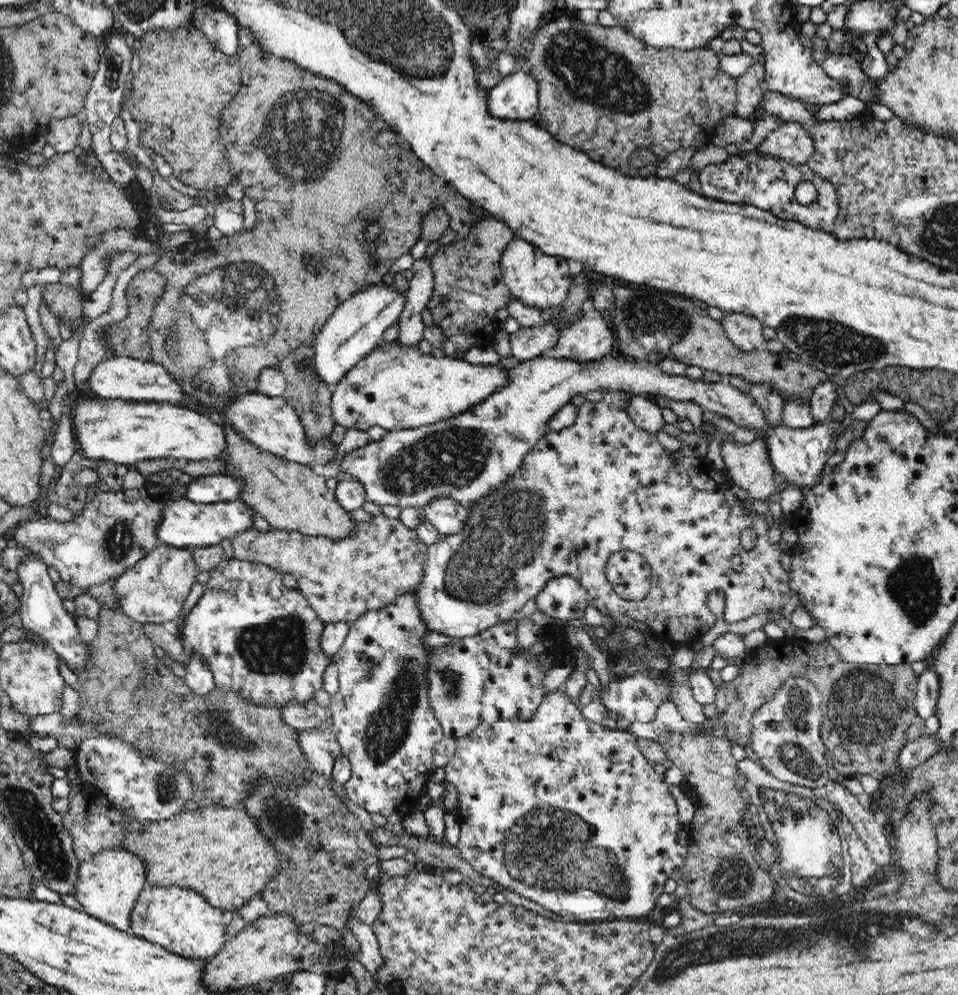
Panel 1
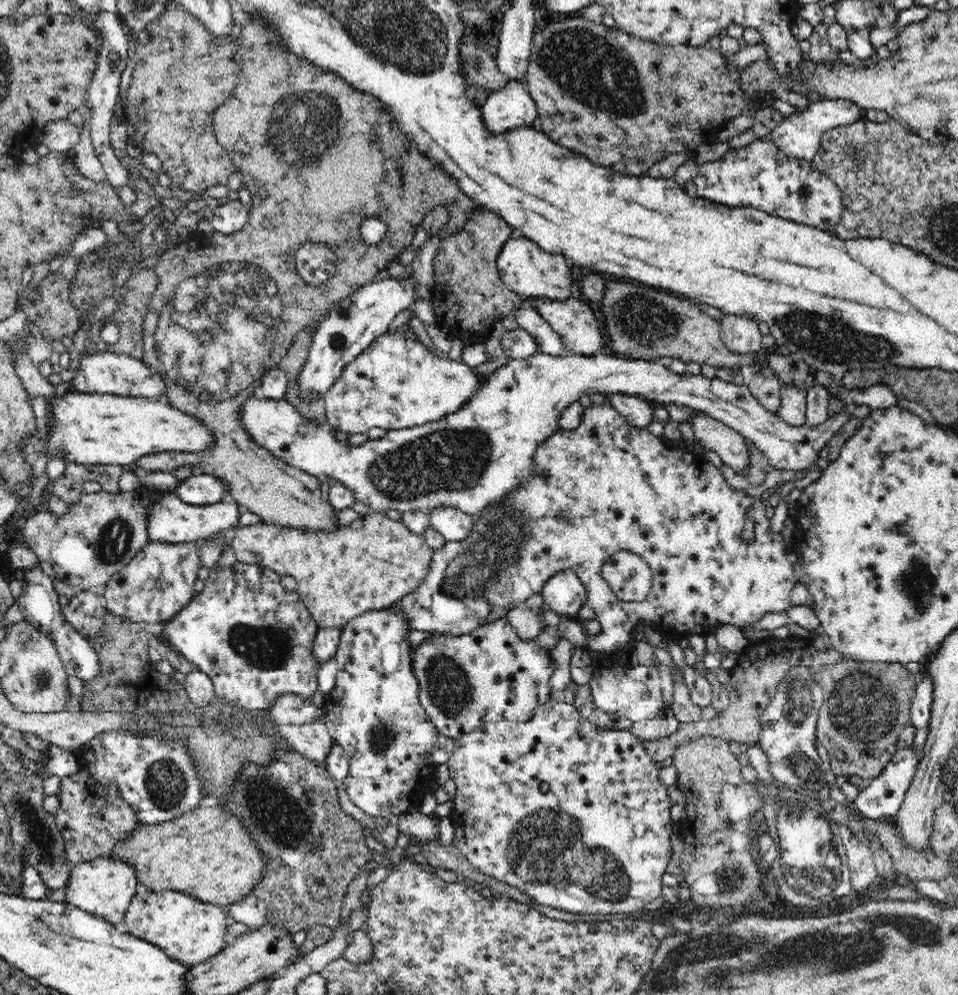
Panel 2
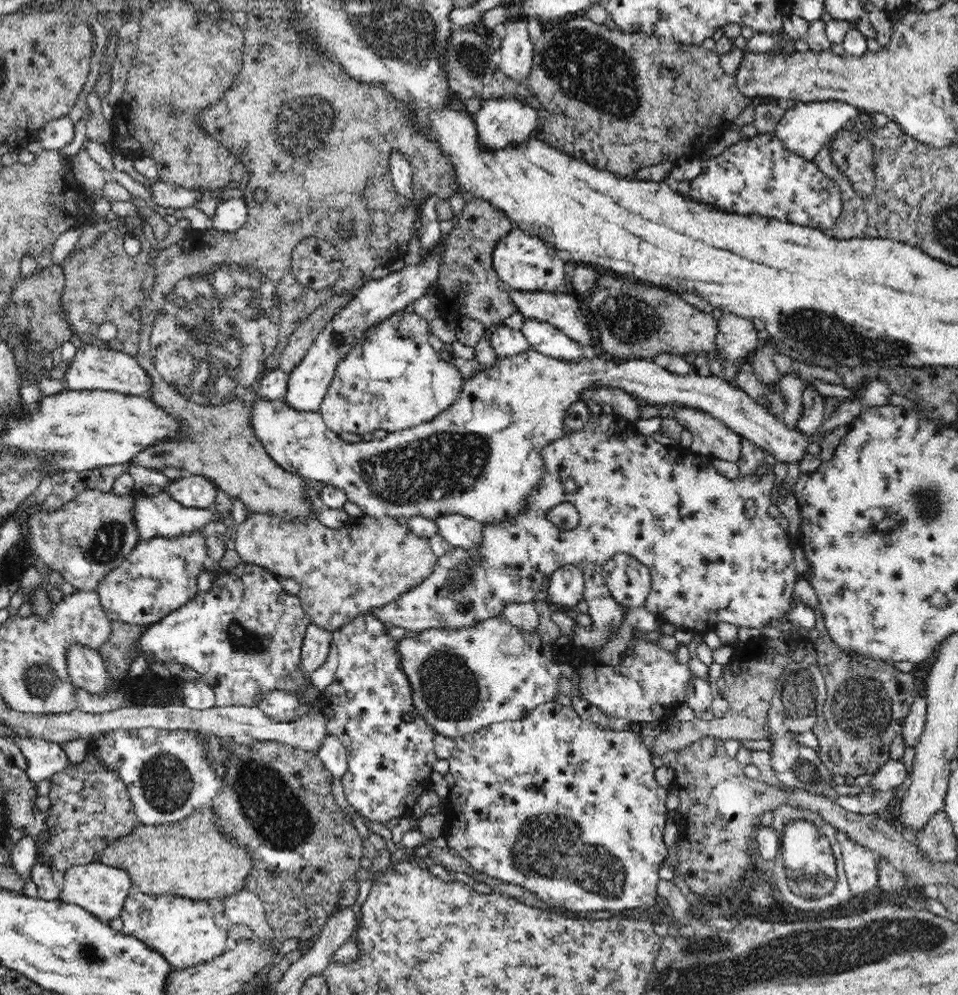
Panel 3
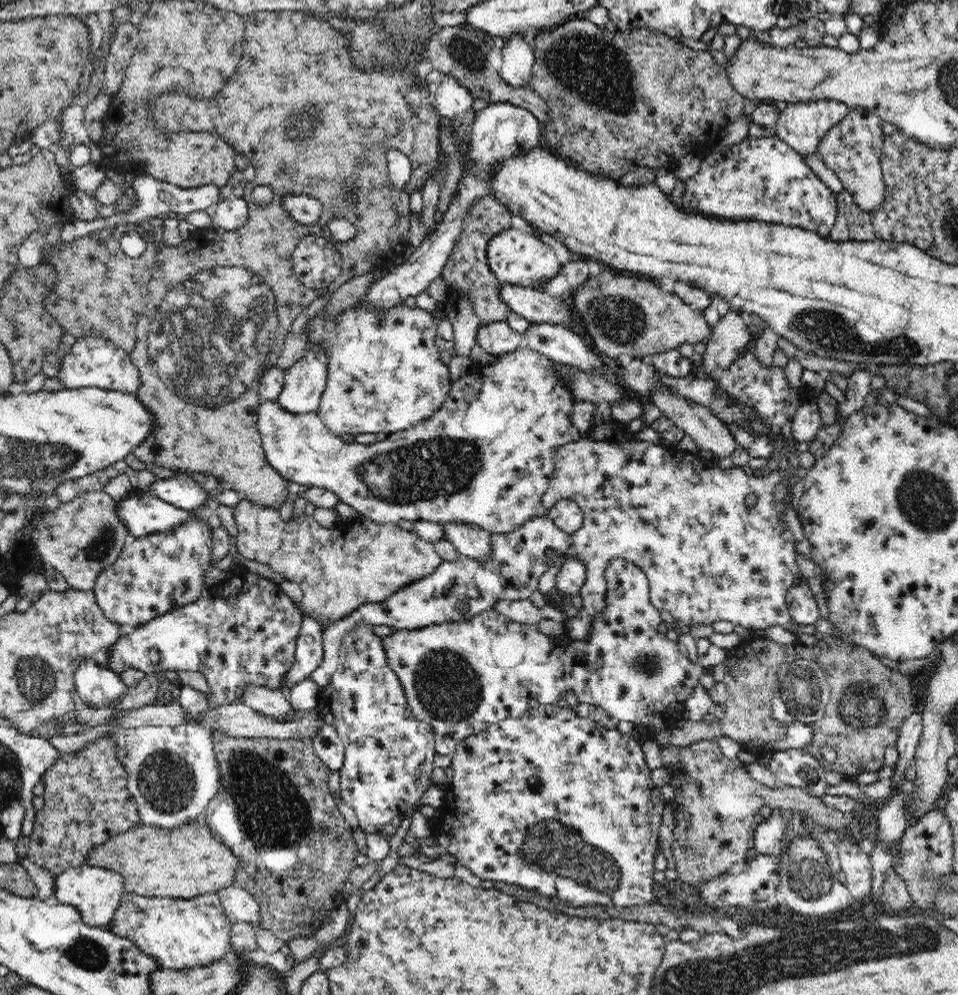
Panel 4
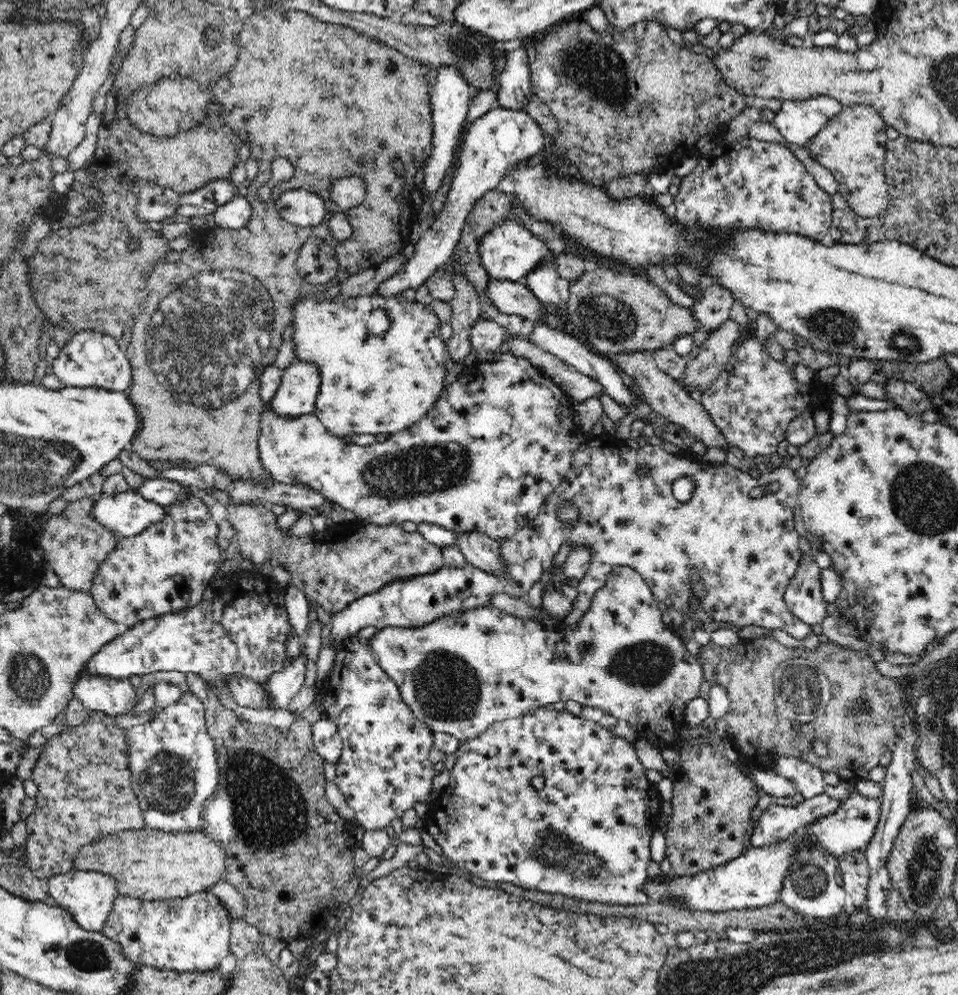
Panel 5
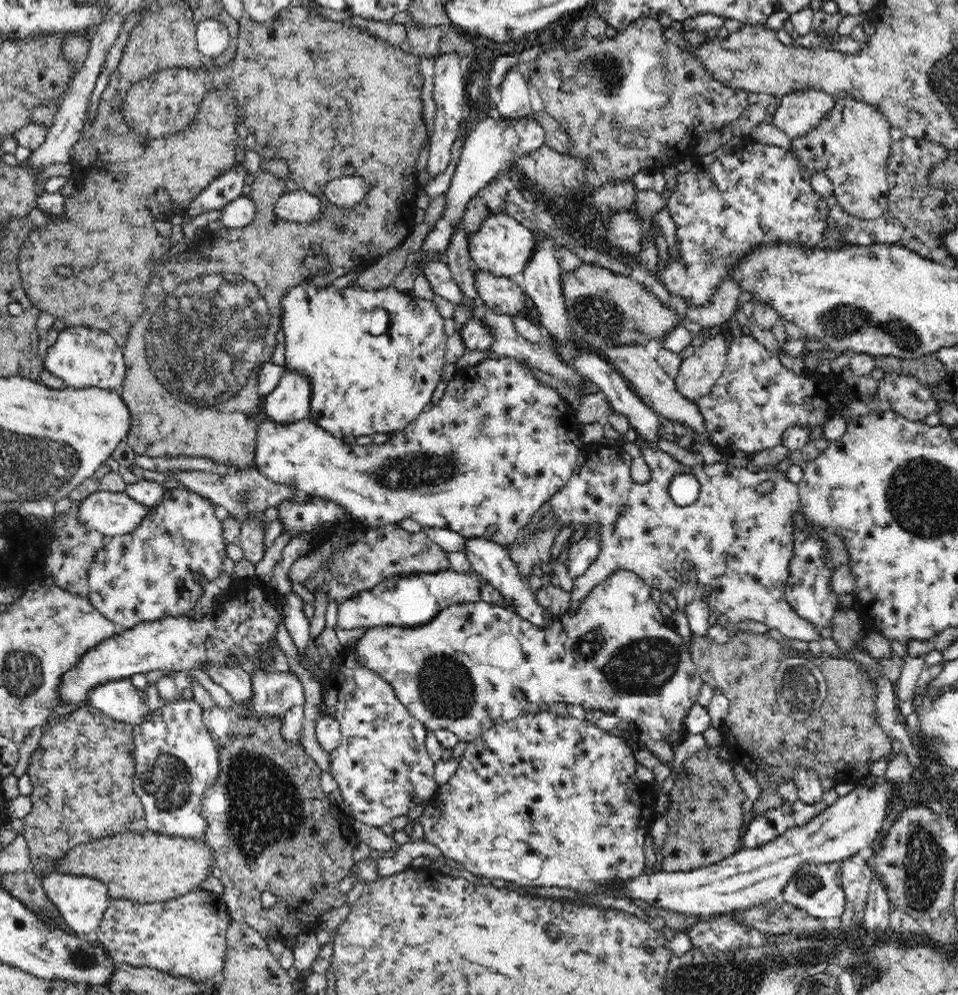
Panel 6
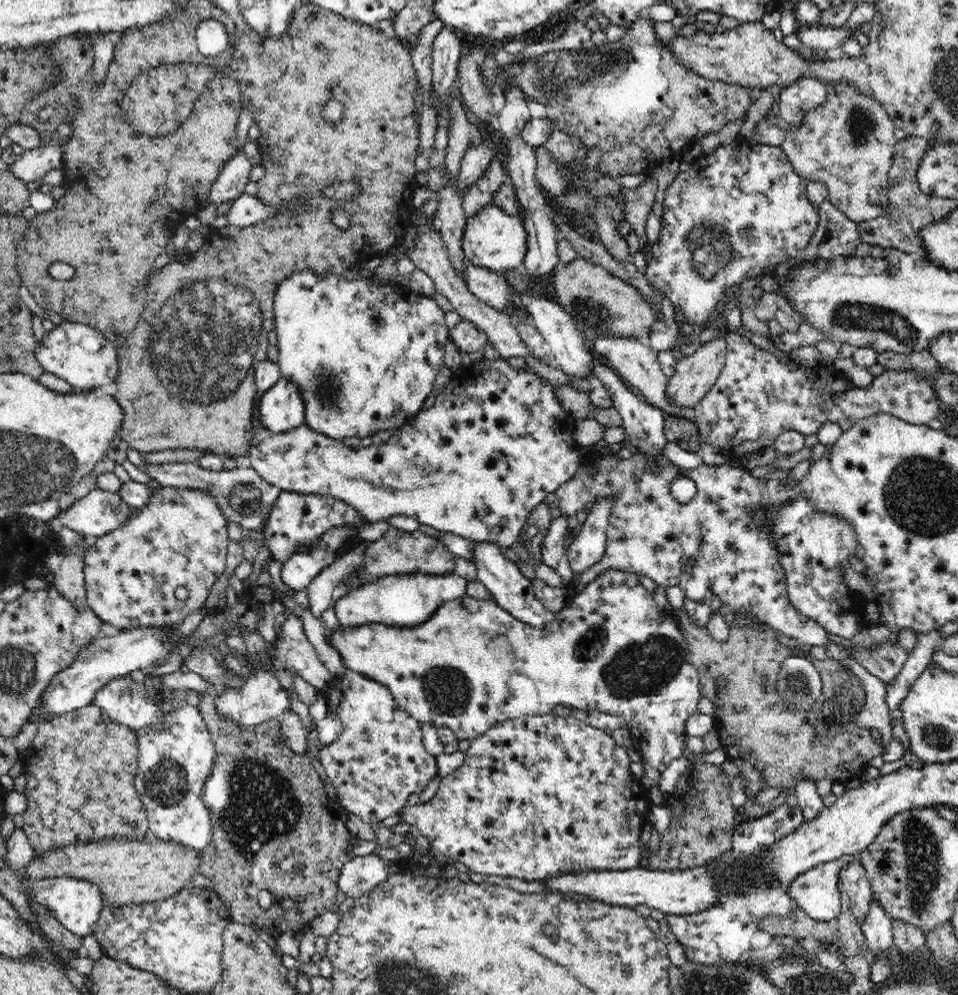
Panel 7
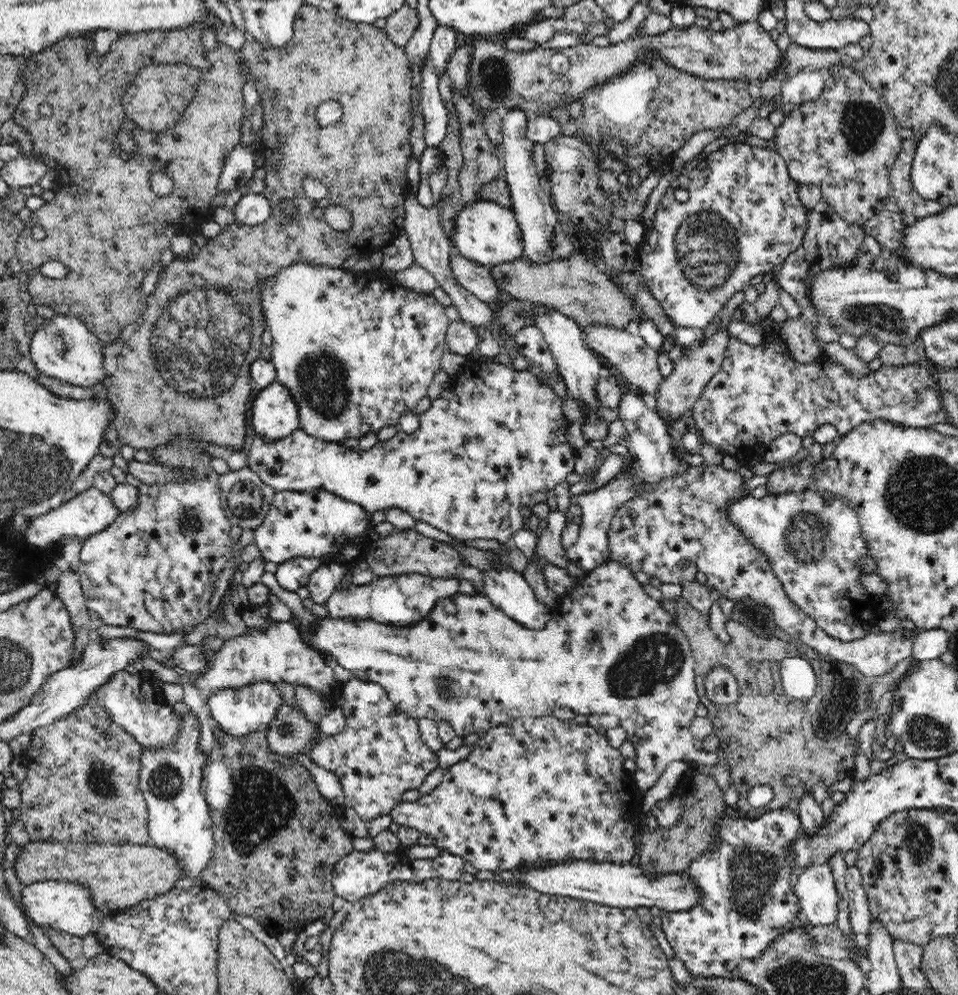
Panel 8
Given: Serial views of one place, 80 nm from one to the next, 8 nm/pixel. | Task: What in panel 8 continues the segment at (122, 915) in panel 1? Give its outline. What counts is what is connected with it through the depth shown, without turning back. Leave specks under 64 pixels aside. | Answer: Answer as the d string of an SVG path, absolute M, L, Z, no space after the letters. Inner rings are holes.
M48 880L26 885L21 891L21 911L40 928L61 930L74 936L83 937L94 932L96 916L91 891L86 886L64 880Z

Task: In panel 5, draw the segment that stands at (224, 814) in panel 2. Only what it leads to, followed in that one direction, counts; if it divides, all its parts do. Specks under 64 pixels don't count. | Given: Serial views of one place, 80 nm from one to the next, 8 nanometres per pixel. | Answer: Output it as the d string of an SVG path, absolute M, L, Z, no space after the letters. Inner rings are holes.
M144 826L129 832L116 833L84 847L77 859L74 860L72 869L74 871L104 871L114 875L120 895L138 899L177 899L208 890L210 886L226 876L228 865L230 865L230 860L228 860L227 852L203 829L169 833Z

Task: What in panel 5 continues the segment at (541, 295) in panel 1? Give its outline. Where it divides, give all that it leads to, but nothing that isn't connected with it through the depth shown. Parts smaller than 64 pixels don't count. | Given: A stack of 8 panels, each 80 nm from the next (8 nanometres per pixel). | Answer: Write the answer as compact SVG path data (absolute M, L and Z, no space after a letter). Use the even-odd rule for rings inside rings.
M510 219L504 220L503 223L483 238L483 242L479 246L479 252L483 267L492 279L498 281L516 282L522 276L530 276L544 262L555 260L554 251L549 246L546 246L542 240L539 240L524 225Z

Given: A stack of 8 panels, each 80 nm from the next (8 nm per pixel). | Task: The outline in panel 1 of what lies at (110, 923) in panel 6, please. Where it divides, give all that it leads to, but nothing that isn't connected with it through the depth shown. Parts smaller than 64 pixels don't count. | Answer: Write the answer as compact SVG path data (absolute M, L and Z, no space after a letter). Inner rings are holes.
M146 884L132 909L131 928L137 937L163 946L172 954L209 960L228 941L225 936L227 925L222 921L222 914L224 910L212 906L191 887Z

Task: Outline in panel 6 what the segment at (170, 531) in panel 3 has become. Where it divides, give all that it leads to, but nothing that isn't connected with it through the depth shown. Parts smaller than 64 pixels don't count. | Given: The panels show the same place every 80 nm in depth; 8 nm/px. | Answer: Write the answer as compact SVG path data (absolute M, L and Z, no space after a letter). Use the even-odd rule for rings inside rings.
M98 491L89 494L80 501L79 518L89 530L98 530L107 539L116 535L131 533L151 513L152 506L130 498L125 491L108 492Z

